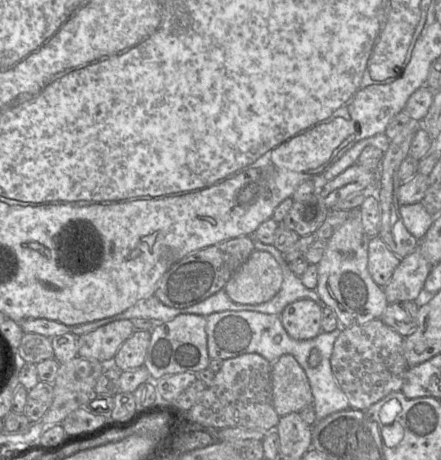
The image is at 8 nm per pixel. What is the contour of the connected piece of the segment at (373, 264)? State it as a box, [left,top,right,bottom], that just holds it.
[368,236,401,288]

